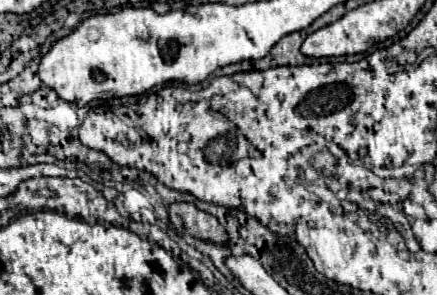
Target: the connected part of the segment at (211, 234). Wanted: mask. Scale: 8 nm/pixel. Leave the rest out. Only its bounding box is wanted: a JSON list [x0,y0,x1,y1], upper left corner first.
[168,203,228,243]

